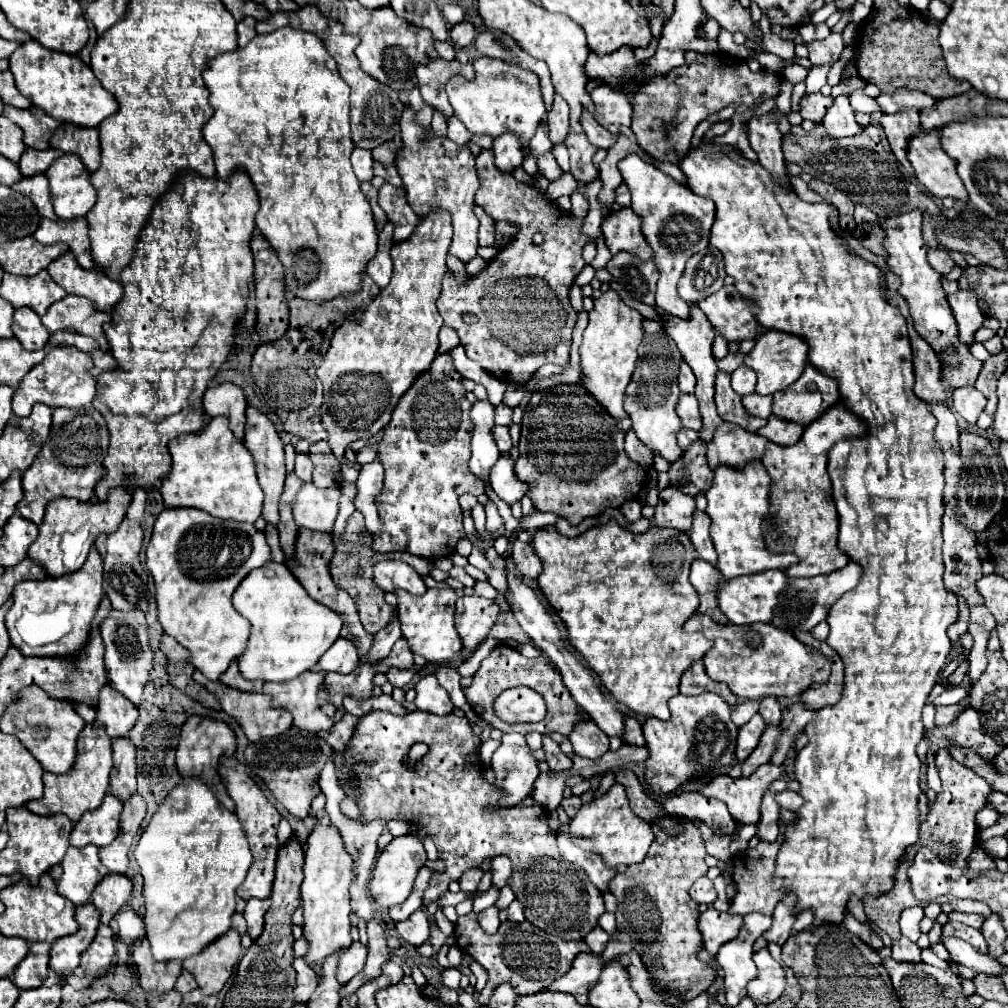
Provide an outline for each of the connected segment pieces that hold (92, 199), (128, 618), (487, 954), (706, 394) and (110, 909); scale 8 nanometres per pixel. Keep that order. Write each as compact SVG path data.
M62 155L48 167L52 203L58 219L78 219L96 203L96 191L90 185L90 173L78 155Z
M112 611L100 625L102 639L106 645L106 669L108 669L108 685L122 693L128 701L132 701L136 707L142 703L144 687L150 679L152 667L154 667L154 651L148 643L148 629L144 613L130 611L130 613L118 613Z
M468 913L466 917L458 917L454 925L454 937L456 945L462 949L462 953L470 955L476 959L486 971L488 971L488 983L478 995L478 1001L482 1005L488 1005L488 999L492 997L494 989L502 983L510 983L518 995L530 995L544 991L552 981L562 977L570 965L572 959L582 953L590 951L590 947L580 939L580 941L564 941L556 935L550 935L546 931L540 931L538 927L532 927L532 923L514 923L514 921L504 921L500 929L490 935L486 933L476 919L476 913Z
M694 303L690 305L690 317L688 319L676 319L676 315L668 315L664 309L660 309L656 305L654 305L654 309L662 317L664 331L676 341L676 345L678 345L678 349L682 353L682 359L690 365L690 369L694 371L694 375L698 379L696 381L696 393L694 395L696 395L696 399L700 403L700 413L702 413L702 419L704 419L704 429L700 431L700 439L710 441L712 435L714 435L714 431L720 427L720 423L724 423L722 417L716 411L716 405L714 405L714 375L716 375L718 367L716 367L716 357L712 353L712 341L714 341L712 325L708 323L708 319L704 319L704 313Z
M110 873L106 875L92 895L92 903L100 913L100 923L110 923L110 919L120 911L120 907L128 901L132 891L132 883L124 875Z

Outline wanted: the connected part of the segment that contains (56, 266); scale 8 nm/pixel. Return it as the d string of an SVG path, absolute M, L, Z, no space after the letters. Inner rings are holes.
M66 251L54 263L50 263L48 273L60 287L64 287L66 293L90 299L100 311L112 313L116 301L122 299L122 291L124 291L122 283L108 279L98 269L88 271L80 267L72 251Z

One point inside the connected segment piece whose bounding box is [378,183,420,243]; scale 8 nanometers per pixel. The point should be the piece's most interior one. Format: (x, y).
(392, 199)

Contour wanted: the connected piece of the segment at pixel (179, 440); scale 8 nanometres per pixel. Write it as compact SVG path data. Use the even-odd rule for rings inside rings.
M212 417L198 435L180 435L170 443L172 471L160 493L168 508L194 507L220 519L254 523L262 513L262 489L250 451L230 429L228 417Z

